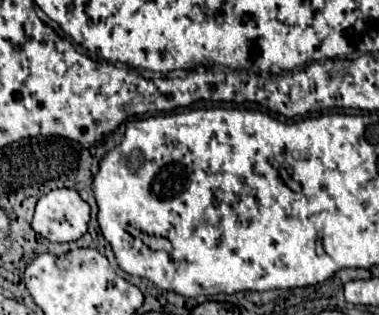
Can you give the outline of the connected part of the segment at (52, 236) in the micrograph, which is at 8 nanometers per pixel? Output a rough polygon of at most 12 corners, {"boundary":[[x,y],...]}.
{"boundary":[[72,188],[36,204],[32,228],[50,242],[88,232],[90,206]]}

